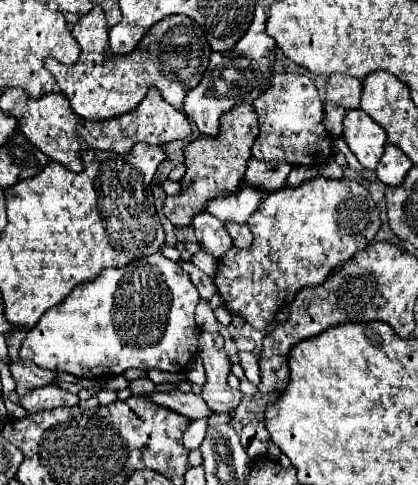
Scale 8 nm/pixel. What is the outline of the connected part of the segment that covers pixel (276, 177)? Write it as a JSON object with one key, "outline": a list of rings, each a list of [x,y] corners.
{"outline":[[[249,159],[247,171],[245,171],[245,183],[251,187],[257,187],[267,195],[271,191],[285,187],[289,171],[291,167],[287,163],[257,163],[255,159]]]}

